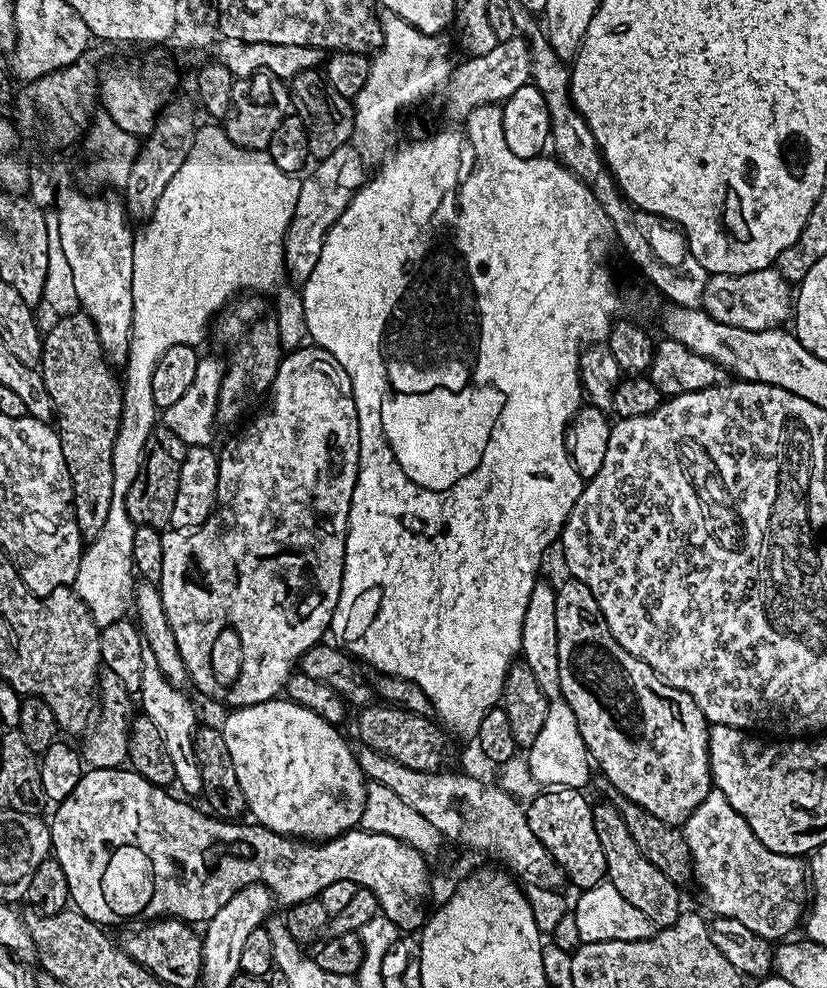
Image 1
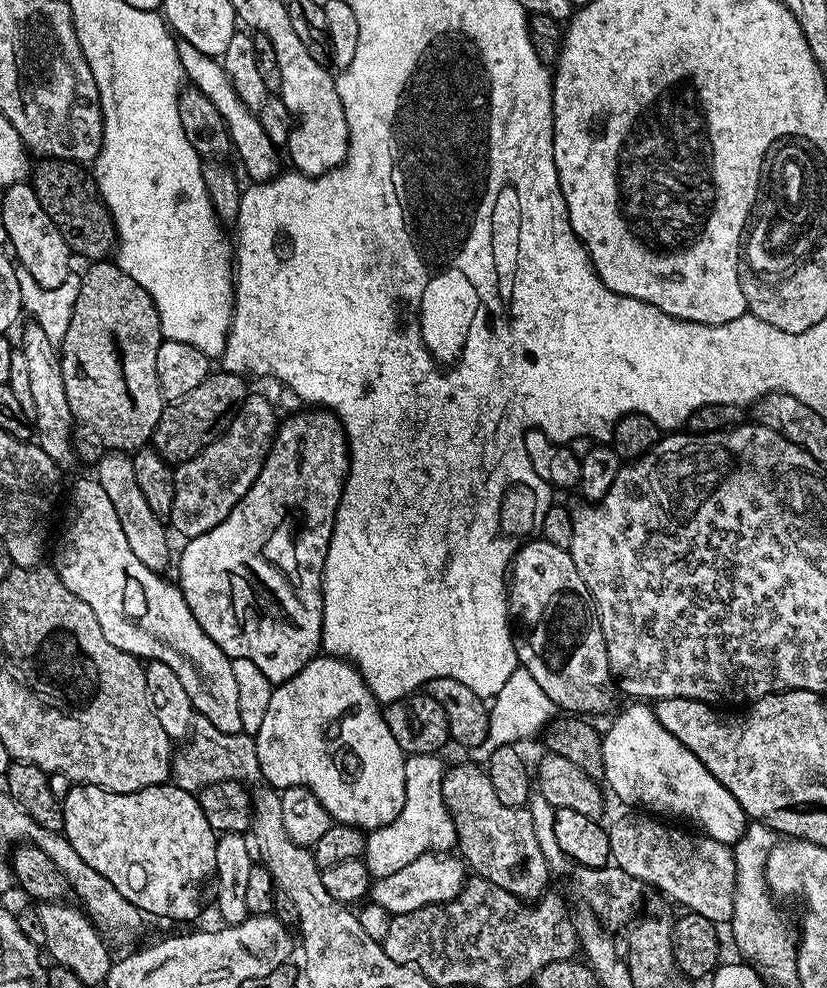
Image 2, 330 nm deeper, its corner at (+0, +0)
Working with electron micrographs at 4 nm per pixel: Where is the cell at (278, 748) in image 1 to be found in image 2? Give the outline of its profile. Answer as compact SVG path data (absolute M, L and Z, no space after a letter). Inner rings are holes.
M317 654L302 670L298 670L298 674L294 674L294 678L290 678L285 684L275 685L270 698L270 707L266 710L266 718L254 739L258 750L260 775L265 785L277 790L309 788L314 794L314 798L318 798L318 802L322 802L322 806L326 806L326 810L332 815L335 823L349 824L361 830L381 828L390 822L394 822L394 818L398 818L406 798L406 770L404 769L406 753L398 746L398 742L394 742L394 734L384 717L381 701L377 699L376 693L368 689L359 668L355 664L342 660L339 656Z

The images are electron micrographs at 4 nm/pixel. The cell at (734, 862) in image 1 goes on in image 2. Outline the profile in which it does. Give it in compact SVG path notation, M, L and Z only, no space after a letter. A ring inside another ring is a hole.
M640 814L644 816L620 816L613 824L607 825L608 837L610 838L610 850L612 851L612 860L614 861L615 867L626 870L626 874L630 874L634 878L638 878L643 882L649 889L657 888L660 892L665 892L672 900L677 900L681 904L681 909L689 912L697 912L702 914L702 918L710 918L712 923L717 926L727 925L731 921L732 915L734 914L734 902L736 901L736 854L735 851L729 845L718 842L714 838L703 834L695 834L691 836L688 832L683 832L680 828L667 828L664 824L659 824L656 819L648 814Z

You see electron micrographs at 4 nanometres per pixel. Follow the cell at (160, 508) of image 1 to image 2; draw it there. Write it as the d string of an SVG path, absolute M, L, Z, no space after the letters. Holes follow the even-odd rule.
M212 370L202 386L190 390L180 400L165 403L162 418L158 418L158 426L152 431L151 447L170 465L184 464L194 458L203 448L210 446L228 429L228 424L235 418L240 403L249 396L250 388L243 375L238 372Z

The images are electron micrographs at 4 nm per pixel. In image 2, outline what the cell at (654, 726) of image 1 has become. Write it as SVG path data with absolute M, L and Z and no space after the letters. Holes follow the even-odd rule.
M532 538L521 544L512 558L508 586L508 615L514 625L516 659L546 690L546 698L556 703L557 709L568 714L604 712L612 704L614 677L606 658L606 642L592 595L574 566L574 558L567 548L559 548L543 538Z

